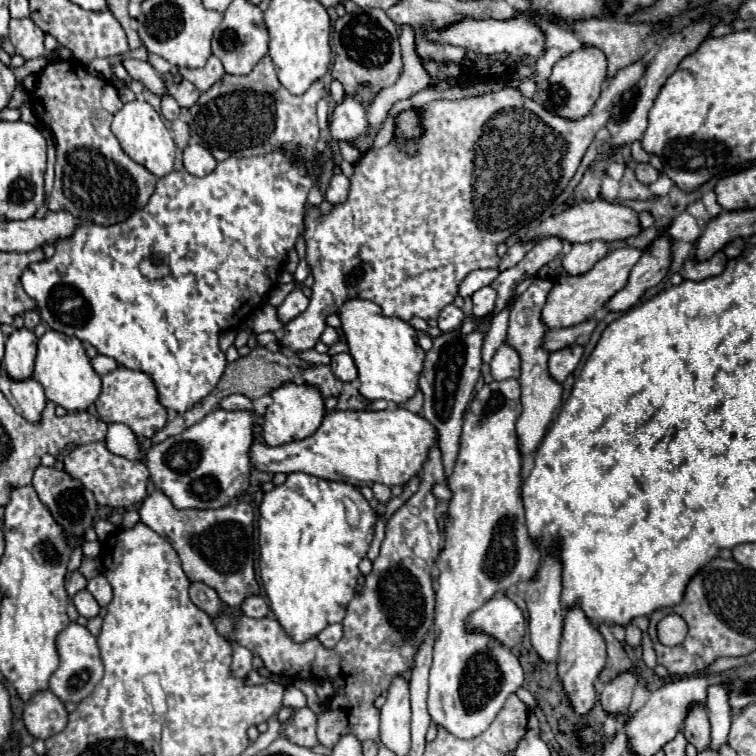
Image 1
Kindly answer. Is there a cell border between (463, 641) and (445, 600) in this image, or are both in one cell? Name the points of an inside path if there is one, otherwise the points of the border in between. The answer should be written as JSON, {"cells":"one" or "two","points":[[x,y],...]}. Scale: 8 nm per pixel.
{"cells":"one","points":[[454,641]]}

